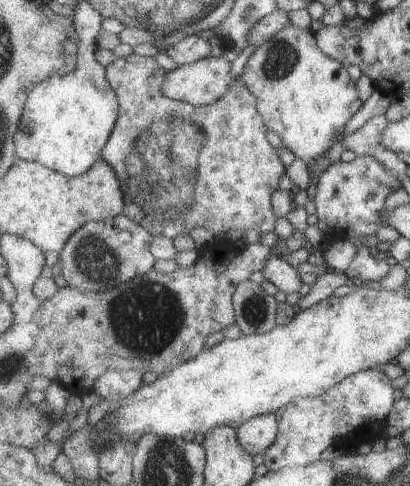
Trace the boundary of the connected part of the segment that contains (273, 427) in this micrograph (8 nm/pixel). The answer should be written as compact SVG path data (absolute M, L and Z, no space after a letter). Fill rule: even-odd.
M263 414L247 421L238 428L240 440L249 453L266 453L278 440L280 432L279 417L275 414Z

